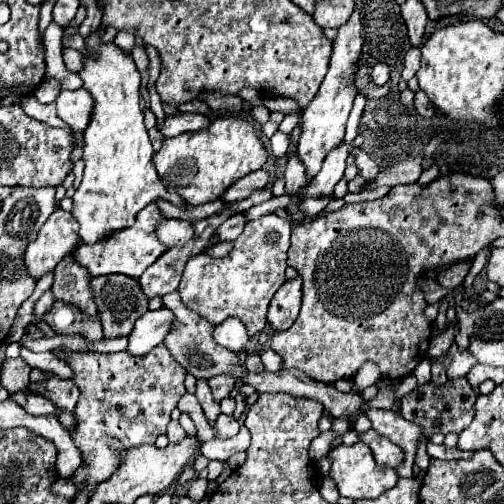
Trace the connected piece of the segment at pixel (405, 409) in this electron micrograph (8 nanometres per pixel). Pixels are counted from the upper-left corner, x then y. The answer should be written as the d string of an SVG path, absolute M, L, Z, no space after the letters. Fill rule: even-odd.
M455 378L455 380L449 380L443 386L429 384L429 388L421 388L419 392L413 392L411 396L401 402L399 412L401 412L403 418L421 424L423 434L427 438L431 434L437 434L437 432L443 432L443 434L455 432L455 434L459 434L461 430L465 430L471 424L471 420L475 416L477 394L471 388L471 384L467 382L467 378ZM411 396L413 396L413 400L411 400Z

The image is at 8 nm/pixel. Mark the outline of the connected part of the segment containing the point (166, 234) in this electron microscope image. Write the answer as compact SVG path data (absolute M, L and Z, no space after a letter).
M163 220L157 228L157 236L165 246L177 246L177 244L185 244L187 240L193 238L193 228L191 222L183 222L183 220Z

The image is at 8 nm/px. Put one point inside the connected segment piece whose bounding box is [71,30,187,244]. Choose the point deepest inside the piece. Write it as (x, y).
(120, 179)

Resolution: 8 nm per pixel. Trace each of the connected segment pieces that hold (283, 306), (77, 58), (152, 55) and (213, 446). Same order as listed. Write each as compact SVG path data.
M293 278L289 282L285 282L277 294L271 300L269 312L267 312L267 322L273 330L287 330L293 326L299 308L301 308L301 278Z
M73 48L63 50L63 60L65 60L65 66L69 68L69 72L75 72L75 74L79 72L79 66L83 66L81 54L77 50L73 50Z
M145 46L145 52L149 56L149 62L151 62L151 80L149 80L149 88L155 84L157 76L159 76L159 66L161 66L161 60L159 60L159 54L153 46Z
M243 426L239 430L237 436L233 438L227 438L227 440L221 440L221 438L215 438L215 440L207 440L201 444L201 454L209 460L221 460L221 462L227 462L233 454L237 452L243 452L247 450L249 446L249 430Z

